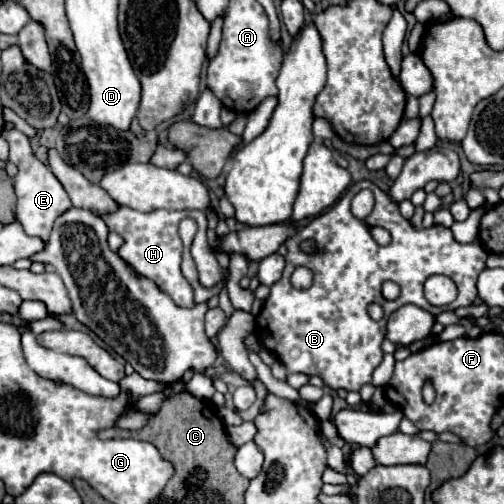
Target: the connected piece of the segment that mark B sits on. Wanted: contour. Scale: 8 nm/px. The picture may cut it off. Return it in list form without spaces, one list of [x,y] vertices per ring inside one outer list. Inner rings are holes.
[[[362,180],[352,184],[346,194],[324,214],[316,216],[308,226],[300,228],[292,238],[286,240],[286,268],[282,278],[270,286],[270,296],[266,298],[262,312],[256,316],[256,324],[260,328],[260,340],[264,344],[264,348],[274,354],[290,374],[294,372],[302,372],[302,374],[318,374],[324,384],[328,384],[332,390],[360,390],[364,384],[370,382],[374,368],[382,362],[382,340],[384,340],[384,332],[386,332],[386,320],[388,316],[398,310],[404,304],[416,304],[416,306],[424,306],[428,312],[432,312],[434,316],[444,312],[444,310],[456,310],[460,306],[470,306],[476,298],[478,298],[478,290],[476,290],[476,278],[478,274],[484,270],[486,266],[486,258],[488,252],[480,246],[480,244],[460,244],[454,240],[454,234],[450,228],[446,226],[438,226],[434,224],[432,228],[414,228],[406,218],[402,218],[398,204],[394,204],[386,192],[382,192],[376,184]],[[360,188],[368,188],[374,192],[374,210],[372,214],[366,218],[366,224],[360,222],[352,212],[350,212],[350,202],[354,198],[354,194]],[[368,226],[382,226],[390,232],[392,242],[388,246],[378,246],[374,242],[374,238],[368,232]],[[304,240],[312,240],[316,244],[316,252],[308,254],[300,248],[300,244]],[[298,266],[306,266],[314,272],[314,282],[308,290],[296,290],[290,284],[290,276]],[[432,274],[446,274],[454,280],[454,284],[458,286],[458,298],[448,304],[448,306],[430,306],[428,300],[424,298],[424,282],[428,276]],[[386,280],[392,280],[400,286],[400,296],[396,300],[386,300],[382,298],[382,284]],[[376,302],[384,308],[384,318],[380,322],[374,322],[366,308],[368,304]]]

